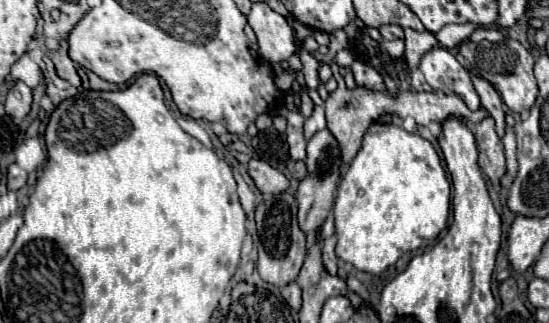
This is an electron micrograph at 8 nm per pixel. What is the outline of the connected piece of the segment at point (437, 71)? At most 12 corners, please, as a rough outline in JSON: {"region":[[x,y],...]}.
{"region":[[447,49],[425,53],[419,69],[433,89],[481,101],[469,71]]}

